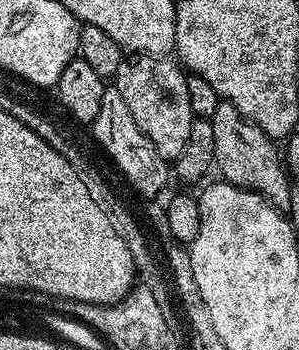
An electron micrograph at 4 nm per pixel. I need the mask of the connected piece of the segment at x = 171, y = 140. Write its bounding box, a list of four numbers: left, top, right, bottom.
[113,55,192,161]

